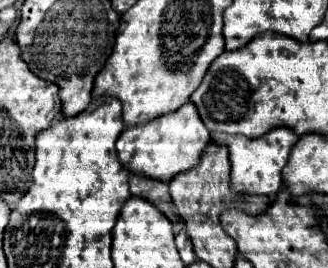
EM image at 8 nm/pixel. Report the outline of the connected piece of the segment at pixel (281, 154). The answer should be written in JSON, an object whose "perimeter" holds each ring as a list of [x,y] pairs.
{"perimeter":[[[278,127],[270,133],[248,139],[248,137],[226,137],[224,133],[212,133],[212,141],[220,145],[228,145],[230,163],[232,163],[232,189],[238,193],[260,193],[260,195],[274,195],[282,185],[282,169],[288,163],[290,151],[298,141],[298,135],[290,127]]]}

